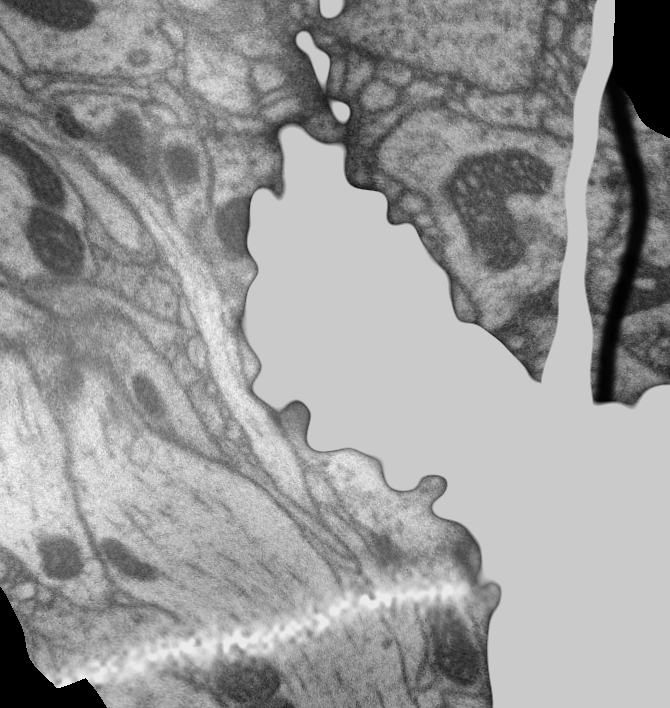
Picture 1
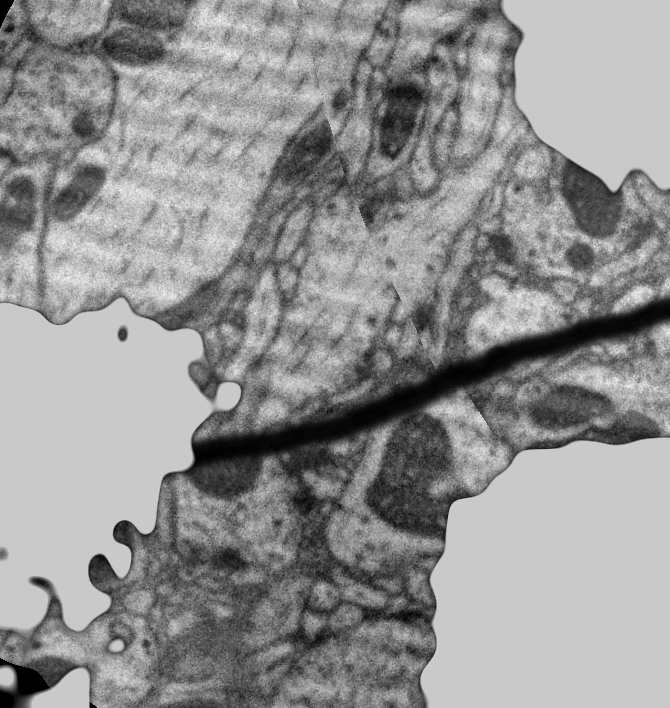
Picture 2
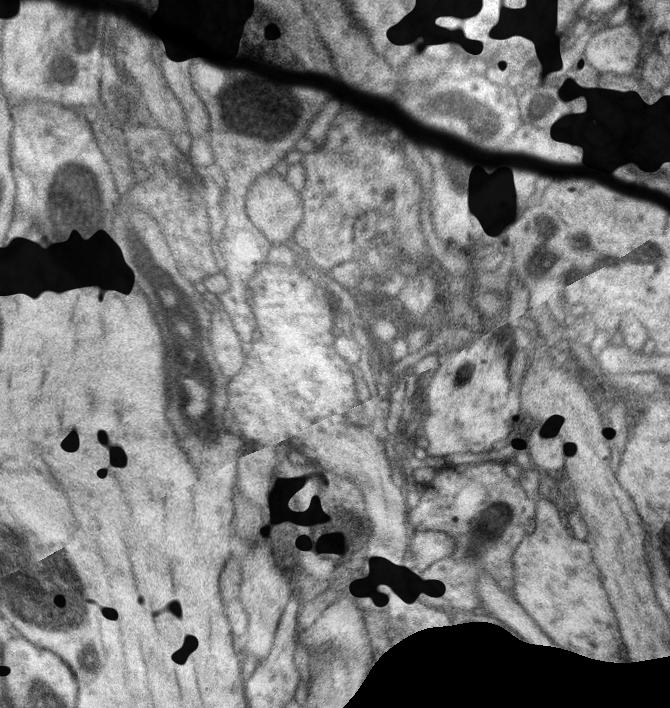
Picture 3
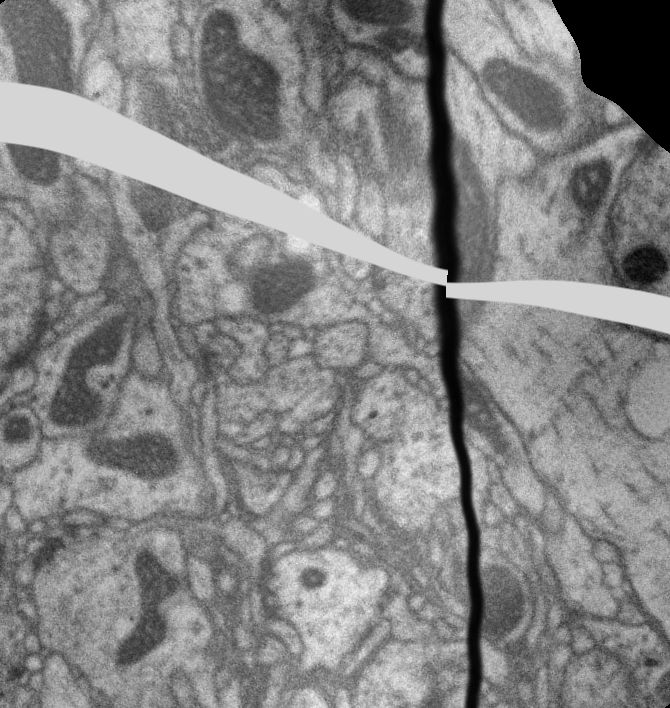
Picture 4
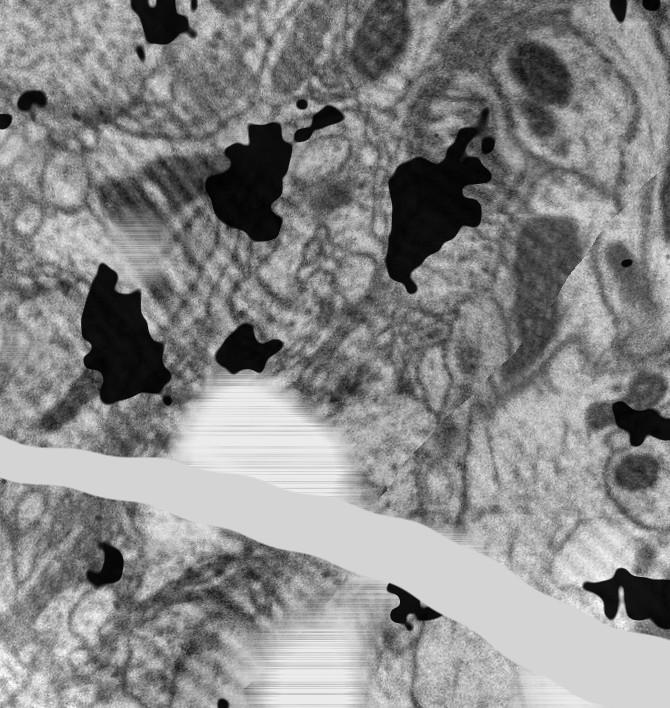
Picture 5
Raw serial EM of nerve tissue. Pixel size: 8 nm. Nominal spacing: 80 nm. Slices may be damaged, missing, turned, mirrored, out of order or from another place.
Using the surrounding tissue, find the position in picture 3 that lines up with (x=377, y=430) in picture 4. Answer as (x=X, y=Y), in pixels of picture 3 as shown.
(x=314, y=322)

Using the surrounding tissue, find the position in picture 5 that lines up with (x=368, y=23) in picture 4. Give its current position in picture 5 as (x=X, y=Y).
(x=510, y=71)

